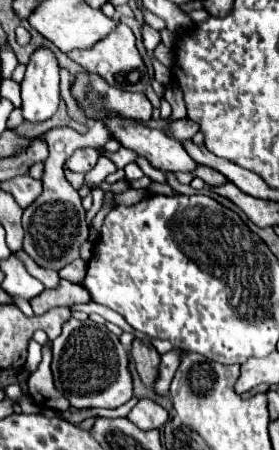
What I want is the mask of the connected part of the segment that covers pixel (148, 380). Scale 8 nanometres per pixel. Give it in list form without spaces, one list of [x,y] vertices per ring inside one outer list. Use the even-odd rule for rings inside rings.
[[[135,339],[131,359],[135,361],[135,367],[137,367],[137,373],[139,373],[141,381],[147,387],[153,387],[157,377],[159,377],[159,363],[161,363],[161,355],[157,353],[157,349],[149,347],[141,339]]]

